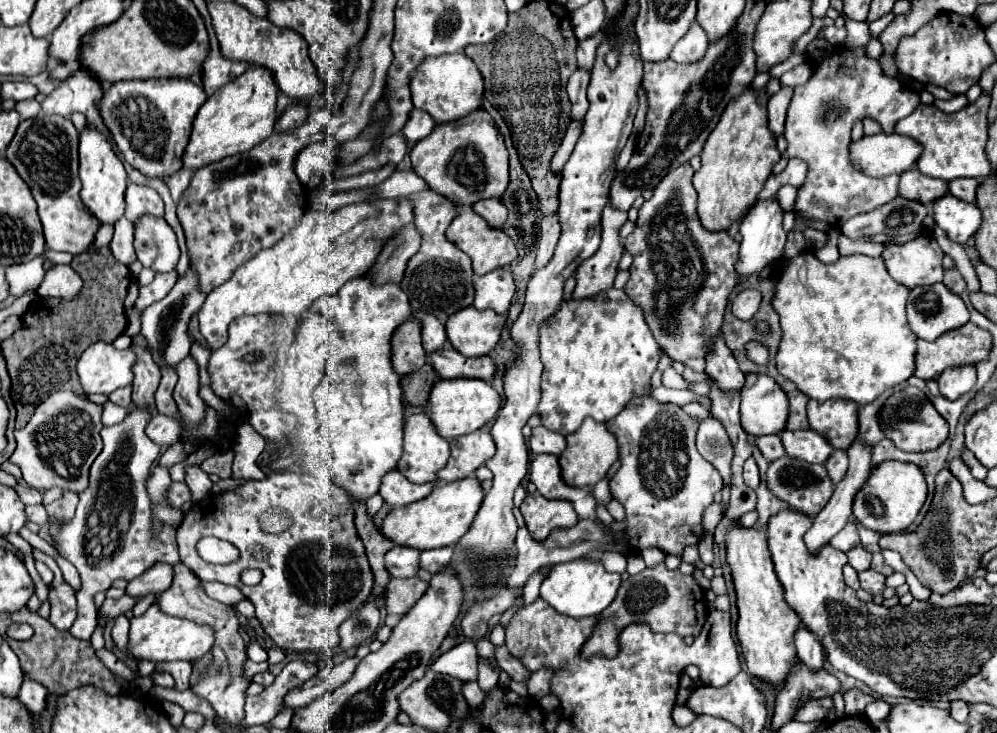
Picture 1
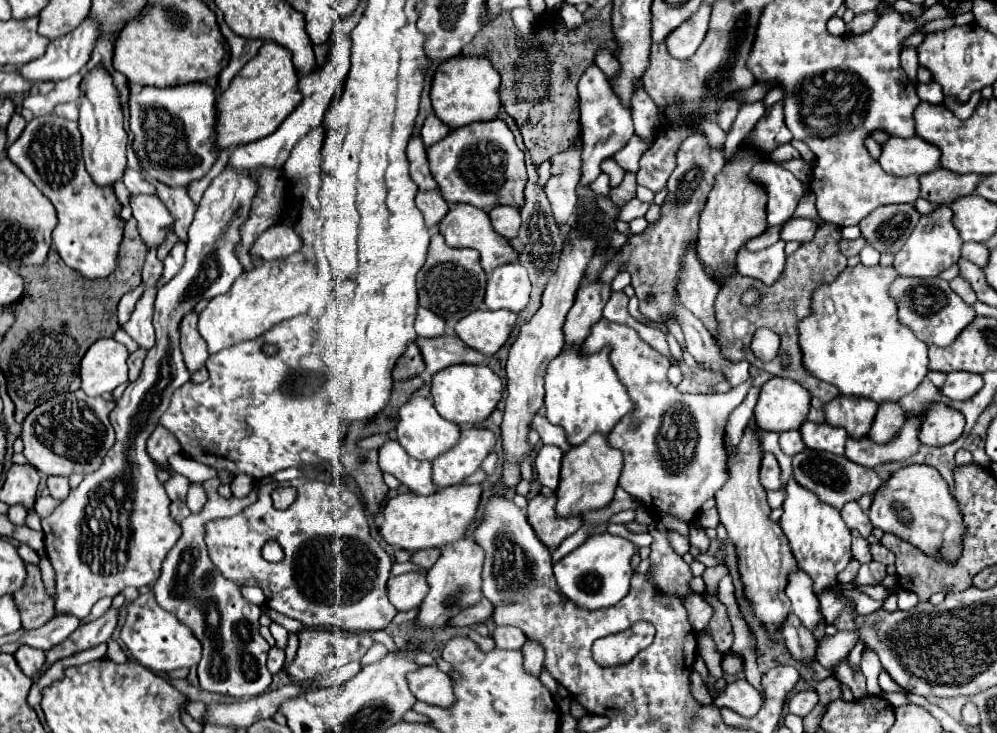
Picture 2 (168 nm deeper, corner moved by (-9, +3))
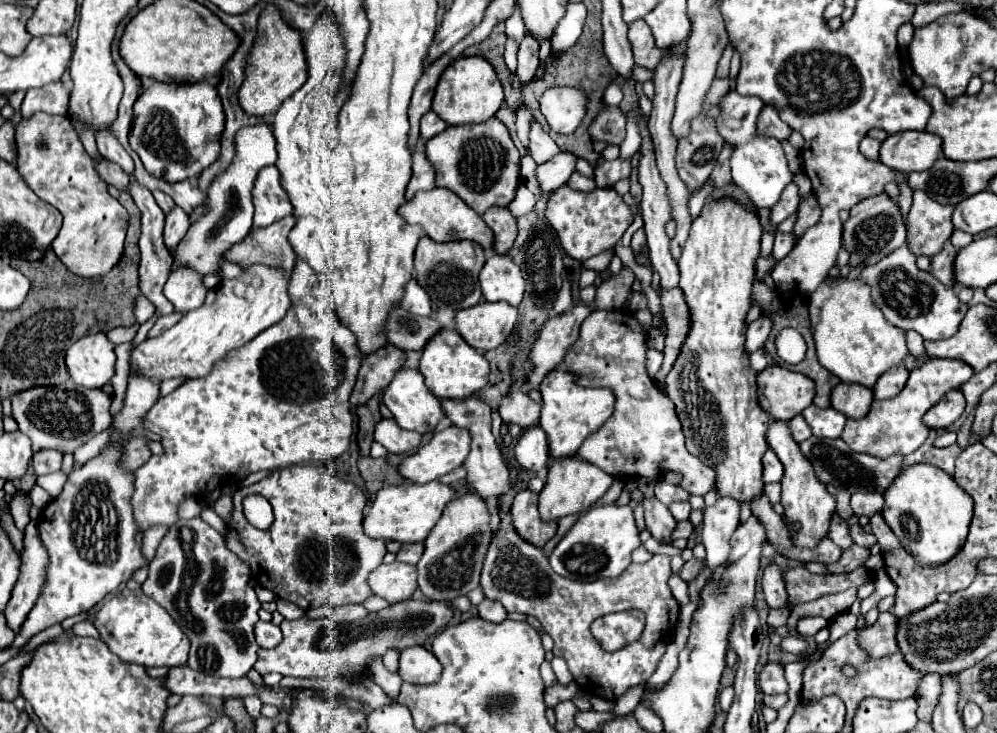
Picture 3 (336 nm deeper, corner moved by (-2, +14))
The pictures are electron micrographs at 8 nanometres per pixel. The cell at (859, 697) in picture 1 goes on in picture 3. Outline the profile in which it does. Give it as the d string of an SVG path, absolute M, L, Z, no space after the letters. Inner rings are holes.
M879 612L875 624L865 629L857 629L859 644L862 648L869 648L875 658L891 654L897 650L897 626L899 618L893 612Z

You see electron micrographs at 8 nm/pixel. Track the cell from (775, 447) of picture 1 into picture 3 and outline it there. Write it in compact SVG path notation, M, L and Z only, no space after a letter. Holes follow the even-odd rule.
M801 414L795 416L793 420L789 420L789 428L791 428L791 434L793 434L793 438L795 438L797 442L803 442L803 440L807 440L807 438L811 436L809 424L805 422L805 418L803 418Z

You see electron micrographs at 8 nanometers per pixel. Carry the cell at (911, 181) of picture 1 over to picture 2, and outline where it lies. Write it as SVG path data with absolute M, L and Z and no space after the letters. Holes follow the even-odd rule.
M936 169L934 173L920 175L920 197L936 205L950 205L958 197L972 195L978 179L978 175L958 175L948 169Z

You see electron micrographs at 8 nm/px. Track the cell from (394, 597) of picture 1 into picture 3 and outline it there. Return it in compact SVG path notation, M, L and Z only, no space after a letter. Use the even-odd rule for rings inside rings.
M393 562L381 564L367 578L373 594L385 598L389 604L409 600L417 588L417 570L411 564Z

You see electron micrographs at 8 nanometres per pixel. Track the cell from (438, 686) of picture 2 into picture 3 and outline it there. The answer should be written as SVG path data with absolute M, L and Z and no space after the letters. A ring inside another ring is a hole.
M423 646L405 648L399 658L399 676L409 684L433 684L439 680L441 664Z

